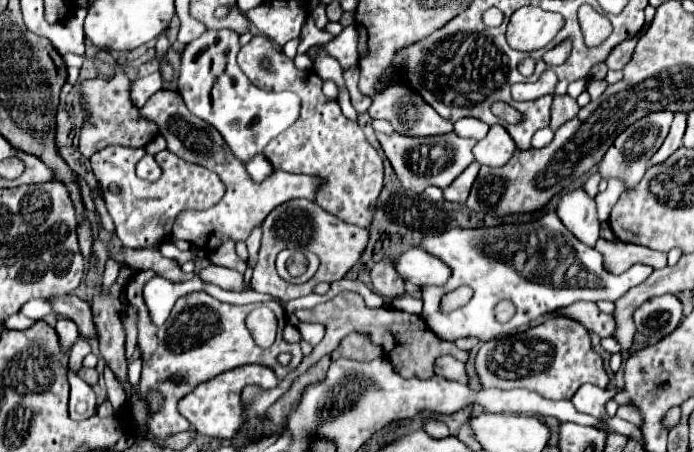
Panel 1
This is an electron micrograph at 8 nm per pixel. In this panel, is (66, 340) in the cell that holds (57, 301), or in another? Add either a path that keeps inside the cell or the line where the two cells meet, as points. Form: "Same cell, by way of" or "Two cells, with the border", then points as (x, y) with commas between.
Two cells, with the border (59, 317), (70, 318), (71, 320), (73, 320), (73, 322), (75, 322), (75, 324), (77, 325), (80, 337)

